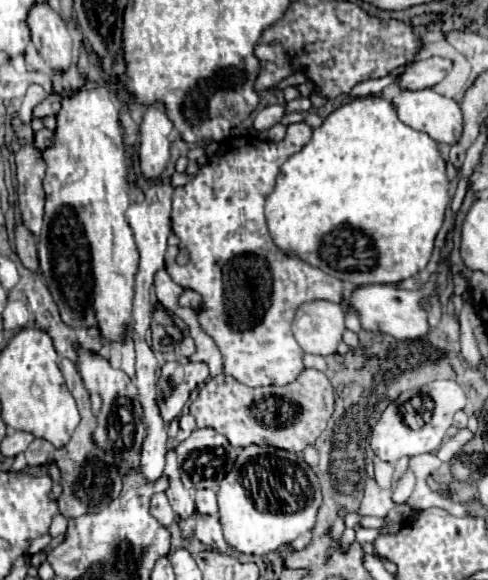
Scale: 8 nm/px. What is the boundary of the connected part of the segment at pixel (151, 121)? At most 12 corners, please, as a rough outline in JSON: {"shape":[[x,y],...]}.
{"shape":[[163,104],[147,106],[139,166],[159,178],[169,160],[171,120]]}

